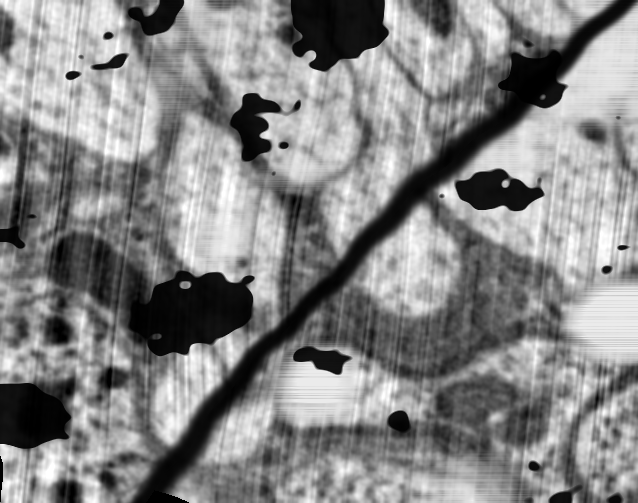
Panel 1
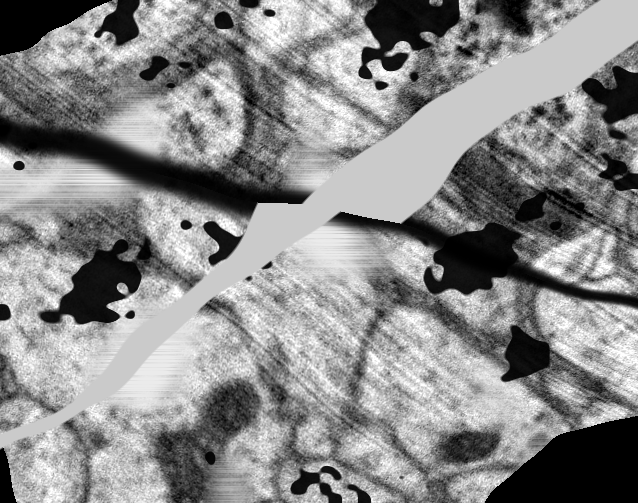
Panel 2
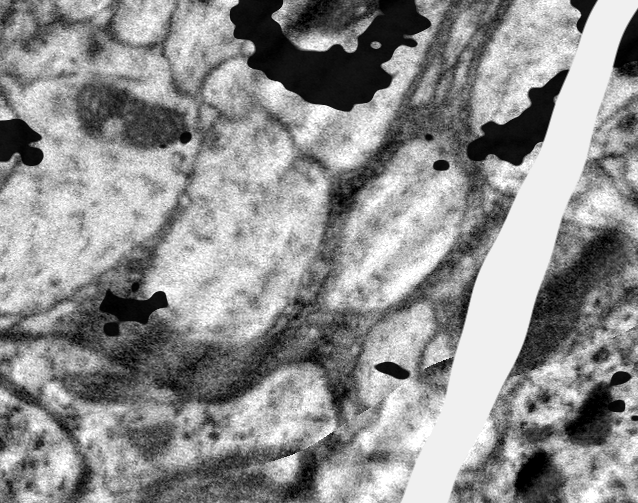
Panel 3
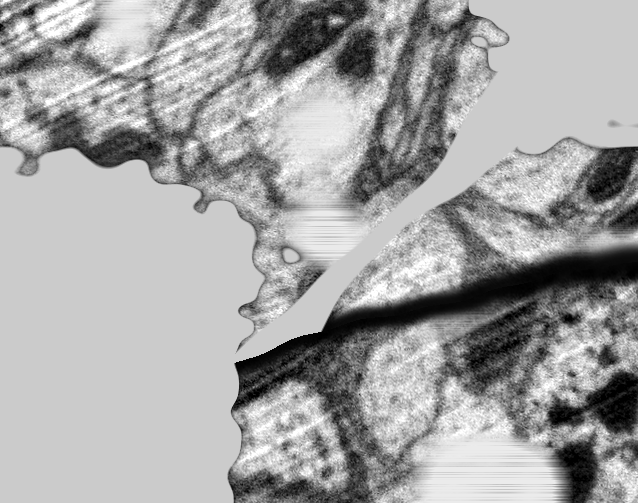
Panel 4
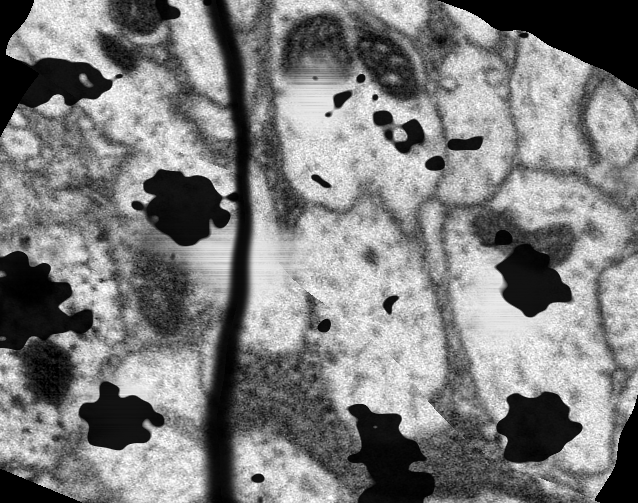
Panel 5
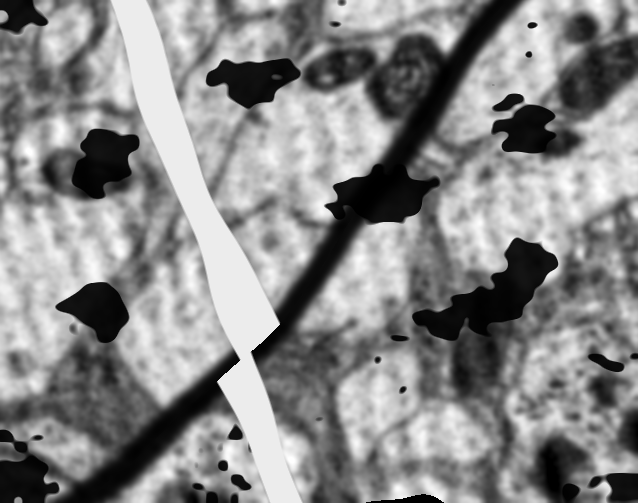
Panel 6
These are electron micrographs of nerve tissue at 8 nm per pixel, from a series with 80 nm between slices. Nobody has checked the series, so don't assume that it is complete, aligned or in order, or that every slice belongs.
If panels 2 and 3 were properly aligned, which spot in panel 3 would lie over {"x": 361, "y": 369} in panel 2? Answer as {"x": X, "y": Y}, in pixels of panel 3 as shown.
{"x": 290, "y": 114}

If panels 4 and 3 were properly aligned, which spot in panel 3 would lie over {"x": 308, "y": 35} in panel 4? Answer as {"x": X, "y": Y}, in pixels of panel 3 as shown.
{"x": 319, "y": 18}

